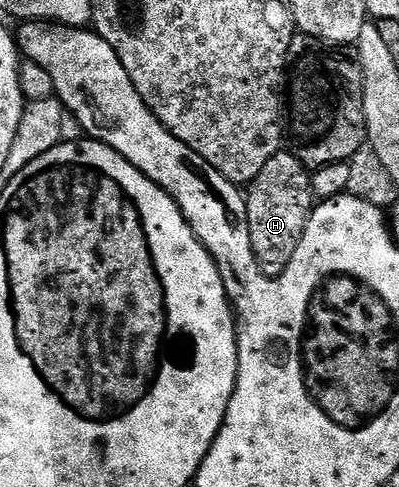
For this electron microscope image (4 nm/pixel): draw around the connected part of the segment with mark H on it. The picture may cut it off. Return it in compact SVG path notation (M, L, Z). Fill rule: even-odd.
M284 148L275 153L273 160L265 163L265 168L261 168L246 187L249 240L259 271L265 276L279 278L289 260L293 260L297 244L301 244L301 236L317 202L315 193L311 191L311 175L312 171L305 163L290 149Z

